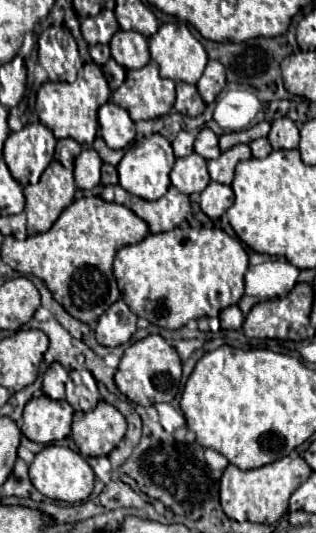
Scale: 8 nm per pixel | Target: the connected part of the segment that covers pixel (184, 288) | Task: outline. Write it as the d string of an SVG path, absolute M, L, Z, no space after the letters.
M177 227L167 233L151 233L141 243L119 249L113 262L113 273L123 301L127 301L137 317L143 317L163 329L179 329L191 319L217 317L225 307L237 305L243 297L243 275L247 267L249 263L243 245L239 239L229 237L223 229Z

